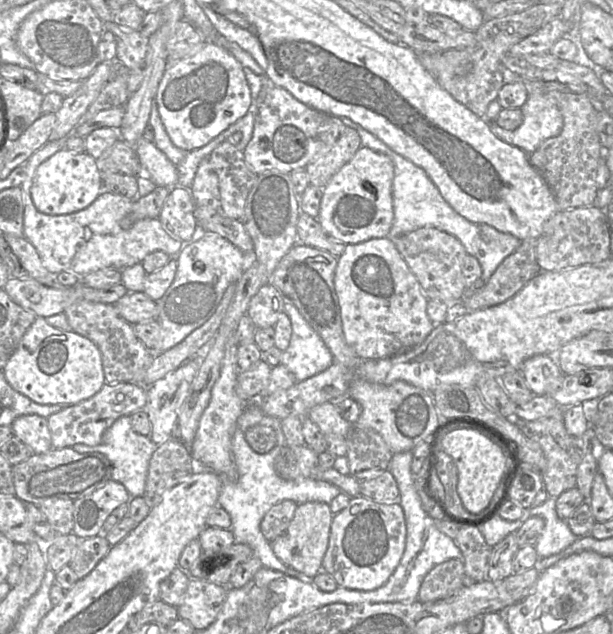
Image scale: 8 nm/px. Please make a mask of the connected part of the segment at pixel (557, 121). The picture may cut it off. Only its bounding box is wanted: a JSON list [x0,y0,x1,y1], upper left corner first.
[484,94,563,155]

